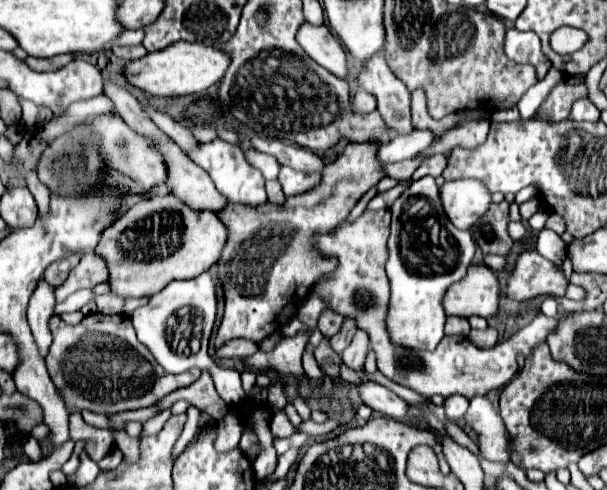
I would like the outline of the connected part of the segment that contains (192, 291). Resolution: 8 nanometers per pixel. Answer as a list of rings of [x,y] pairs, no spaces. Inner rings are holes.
[[[204,272],[190,280],[172,280],[162,292],[154,294],[148,304],[136,308],[130,314],[138,340],[152,352],[160,366],[164,366],[164,370],[172,374],[186,372],[194,366],[212,372],[214,360],[208,354],[208,340],[214,326],[214,318],[216,318],[216,290],[210,272]],[[176,316],[178,316],[178,338],[174,334],[176,324],[170,322]]]

